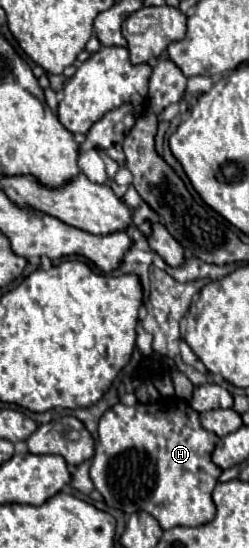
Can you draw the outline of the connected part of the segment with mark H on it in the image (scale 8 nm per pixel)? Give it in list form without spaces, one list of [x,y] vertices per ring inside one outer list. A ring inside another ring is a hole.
[[[183,402],[183,410],[177,404],[141,404],[135,406],[115,404],[99,420],[99,438],[91,464],[91,480],[105,498],[107,506],[119,508],[125,514],[139,510],[149,512],[163,530],[173,526],[201,526],[215,518],[215,504],[211,492],[223,472],[211,460],[213,446],[219,438],[205,430],[199,422],[199,414]]]

